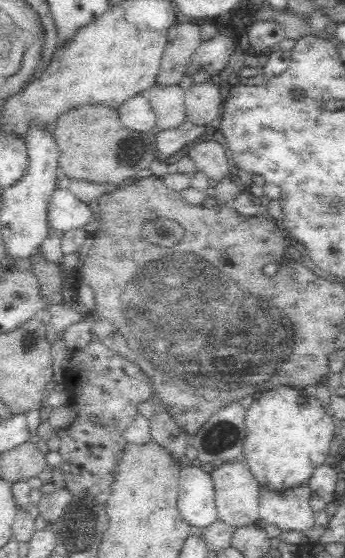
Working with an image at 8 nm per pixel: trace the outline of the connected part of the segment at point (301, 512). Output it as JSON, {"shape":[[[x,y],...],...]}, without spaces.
{"shape":[[[307,484],[295,488],[259,486],[259,516],[281,531],[300,531],[305,534],[314,527],[314,511],[309,505],[313,496]]]}

